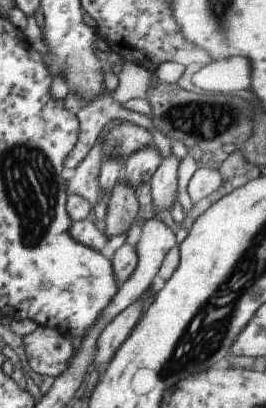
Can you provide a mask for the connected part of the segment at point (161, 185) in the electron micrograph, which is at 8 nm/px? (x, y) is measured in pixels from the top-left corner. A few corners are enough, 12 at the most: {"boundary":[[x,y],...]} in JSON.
{"boundary":[[163,158],[153,173],[154,214],[177,200],[179,158]]}

